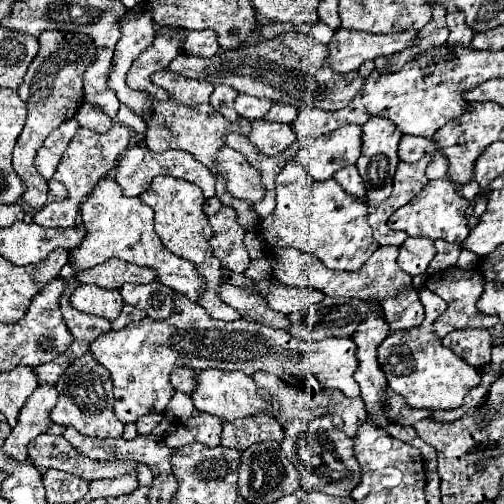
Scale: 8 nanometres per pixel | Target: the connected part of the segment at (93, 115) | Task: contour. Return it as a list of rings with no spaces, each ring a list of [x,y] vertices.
[[[85,102],[79,110],[77,110],[77,122],[79,126],[85,126],[89,130],[95,132],[105,132],[105,128],[109,128],[113,124],[113,118],[109,118],[99,106]]]

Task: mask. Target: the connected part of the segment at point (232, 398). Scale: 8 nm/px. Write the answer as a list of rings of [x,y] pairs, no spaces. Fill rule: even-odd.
[[[215,368],[197,370],[195,372],[195,390],[193,390],[191,398],[193,398],[197,410],[213,414],[213,416],[221,418],[223,422],[245,418],[245,416],[251,416],[253,412],[267,412],[267,414],[279,412],[279,404],[263,400],[255,388],[253,378],[243,372],[223,372],[223,370],[215,370]],[[269,406],[273,406],[273,412],[267,410]]]

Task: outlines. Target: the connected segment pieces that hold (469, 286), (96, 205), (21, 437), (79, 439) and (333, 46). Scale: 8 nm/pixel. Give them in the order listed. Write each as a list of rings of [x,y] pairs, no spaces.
[[[447,268],[443,272],[437,272],[433,276],[427,278],[425,286],[435,292],[437,296],[441,296],[445,302],[447,302],[447,310],[433,322],[433,332],[437,338],[443,338],[445,334],[453,332],[453,330],[461,330],[461,328],[493,328],[499,324],[499,316],[487,316],[487,314],[481,314],[477,310],[477,300],[483,292],[483,278],[479,272],[475,270],[463,270],[463,268]]]
[[[107,178],[99,180],[99,184],[93,188],[93,192],[87,196],[87,200],[81,206],[81,218],[83,218],[83,226],[87,228],[87,236],[69,256],[69,262],[75,266],[75,270],[93,268],[109,258],[119,258],[129,264],[147,266],[155,270],[157,280],[161,284],[187,296],[189,300],[199,302],[201,292],[205,288],[205,280],[195,268],[195,264],[175,256],[173,252],[163,248],[163,244],[159,244],[159,236],[155,236],[153,230],[151,208],[143,204],[139,198],[123,196],[115,180],[107,180]]]
[[[39,384],[35,392],[25,400],[25,406],[19,412],[17,426],[5,440],[3,450],[15,456],[15,460],[19,462],[27,460],[27,444],[51,426],[49,410],[55,406],[55,402],[57,402],[55,386]]]
[[[65,428],[65,440],[71,442],[83,456],[89,456],[93,460],[141,460],[145,462],[151,470],[153,470],[153,476],[157,474],[169,474],[171,472],[171,448],[167,448],[163,444],[163,438],[161,436],[137,436],[135,440],[125,440],[125,438],[91,438],[91,436],[85,436],[81,434],[77,428]]]
[[[337,28],[331,42],[327,44],[329,56],[323,62],[325,68],[335,72],[353,72],[365,60],[375,60],[379,56],[393,56],[405,48],[415,46],[419,40],[419,30],[403,30],[391,34],[369,34],[357,30]]]

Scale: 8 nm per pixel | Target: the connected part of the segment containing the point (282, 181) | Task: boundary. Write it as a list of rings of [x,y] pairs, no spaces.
[[[287,162],[275,178],[275,186],[277,208],[261,222],[261,232],[269,246],[297,248],[317,256],[327,268],[333,270],[359,270],[375,248],[379,248],[365,218],[365,204],[353,196],[347,196],[347,192],[343,192],[335,180],[311,180],[309,172],[301,164]]]

